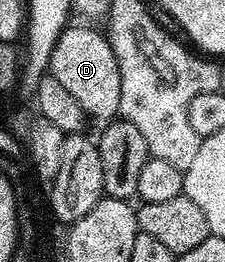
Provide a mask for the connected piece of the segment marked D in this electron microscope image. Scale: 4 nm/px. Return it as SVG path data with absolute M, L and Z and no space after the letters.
M68 24L63 34L57 39L51 56L49 76L58 79L70 91L73 99L77 99L77 103L81 103L81 107L86 111L88 118L100 117L100 122L106 123L119 117L119 108L121 107L121 67L117 67L117 55L113 55L113 47L107 41L106 36L100 30L98 33L95 30L98 28L92 27L90 24L78 24Z

